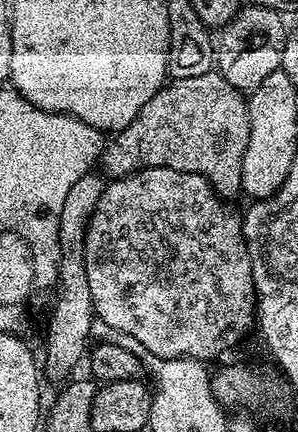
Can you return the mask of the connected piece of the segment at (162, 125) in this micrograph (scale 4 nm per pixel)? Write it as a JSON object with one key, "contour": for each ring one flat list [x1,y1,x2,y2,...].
{"contour":[[213,69,201,76,172,79,165,82,146,105,121,131,115,132,105,142,104,152,98,160,98,167,109,180,120,179,123,175,133,175,135,171,151,167,178,169,182,173,198,173,206,177,217,195,225,201,232,201,241,194,242,157,246,157,246,145,250,141,250,113,245,92,234,89,226,77]]}

